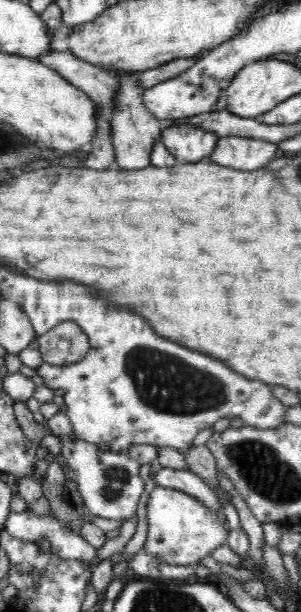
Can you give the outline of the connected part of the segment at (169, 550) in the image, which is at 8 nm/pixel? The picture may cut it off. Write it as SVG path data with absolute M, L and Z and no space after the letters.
M156 485L146 504L148 523L144 550L154 558L172 565L196 565L212 550L225 544L229 529L225 521L221 526L218 513L206 508L196 497L173 488Z

